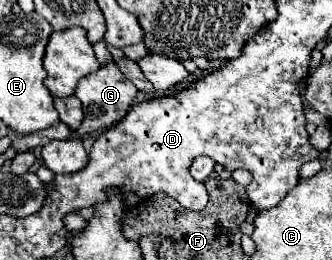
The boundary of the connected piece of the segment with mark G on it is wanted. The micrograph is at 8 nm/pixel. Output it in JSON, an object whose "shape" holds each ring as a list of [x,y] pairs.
{"shape":[[[114,61],[100,67],[92,77],[84,77],[84,81],[80,81],[80,85],[76,87],[76,97],[82,101],[82,109],[86,113],[86,123],[80,125],[78,135],[82,137],[82,135],[94,133],[94,131],[108,129],[116,121],[124,119],[136,99],[136,93],[138,93],[138,89],[122,75],[122,71],[118,69],[118,65]]]}

